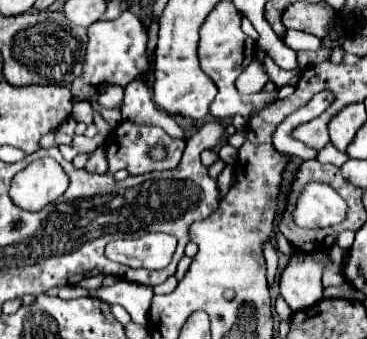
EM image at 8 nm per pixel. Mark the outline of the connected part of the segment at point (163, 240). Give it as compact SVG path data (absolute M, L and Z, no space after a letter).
M147 233L139 239L119 239L111 241L105 247L105 255L127 267L145 267L145 269L163 269L169 265L171 255L175 253L175 237L167 233Z

